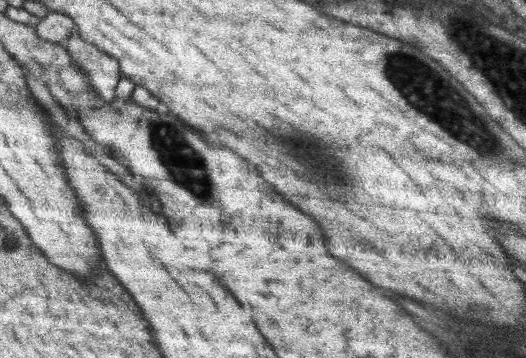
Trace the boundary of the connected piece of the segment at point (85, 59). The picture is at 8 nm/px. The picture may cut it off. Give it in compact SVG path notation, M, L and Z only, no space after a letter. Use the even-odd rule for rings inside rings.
M70 35L64 43L68 55L72 57L78 69L84 73L92 91L106 103L112 103L115 89L120 81L120 71L116 59L102 53L92 43L82 41L78 35Z

